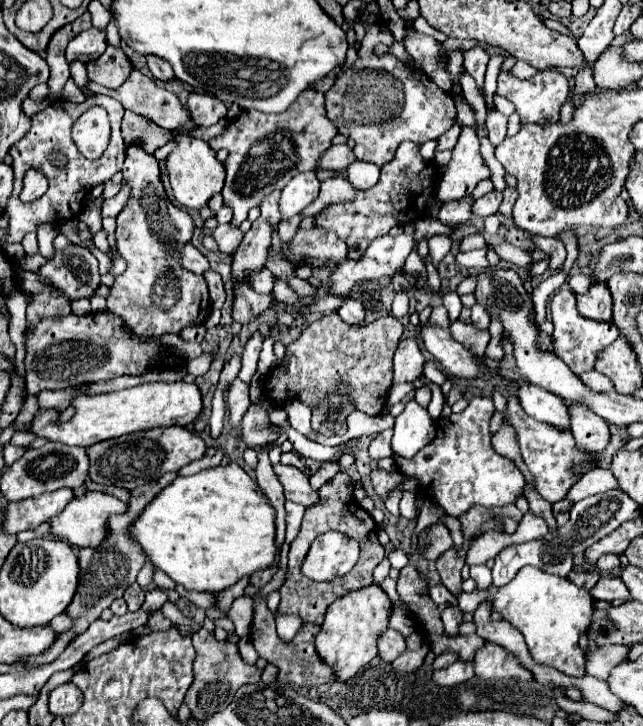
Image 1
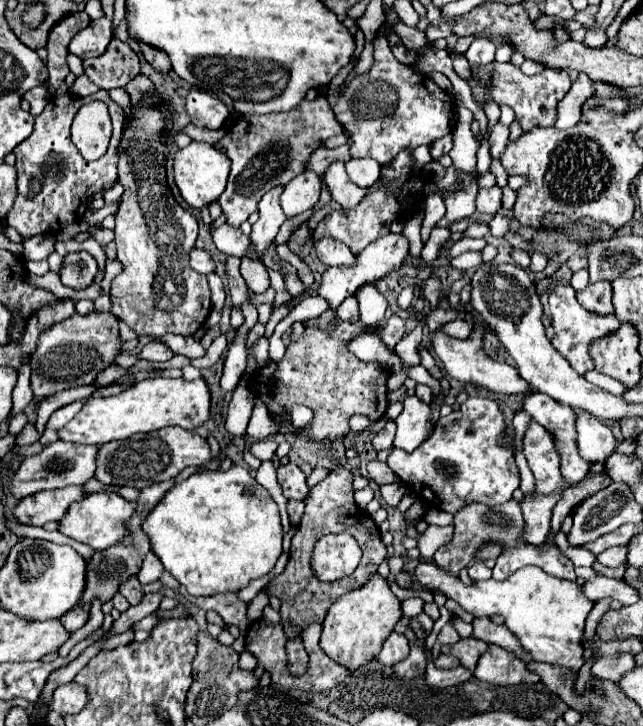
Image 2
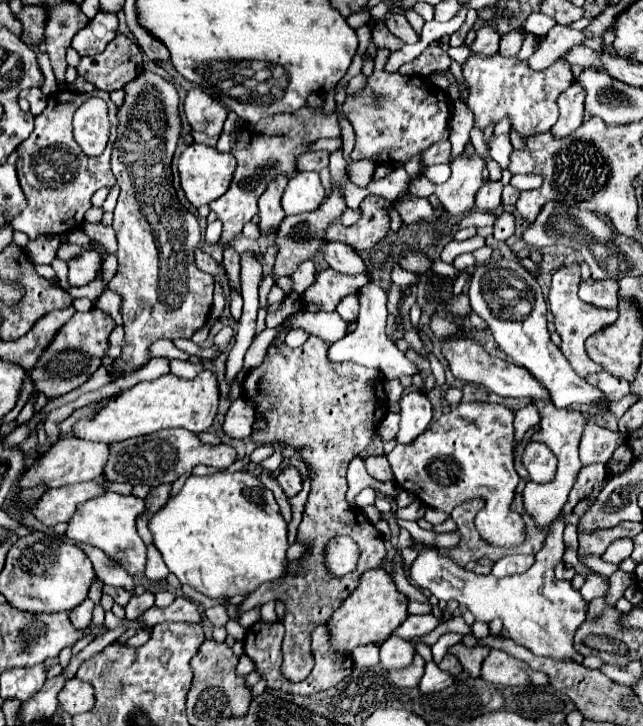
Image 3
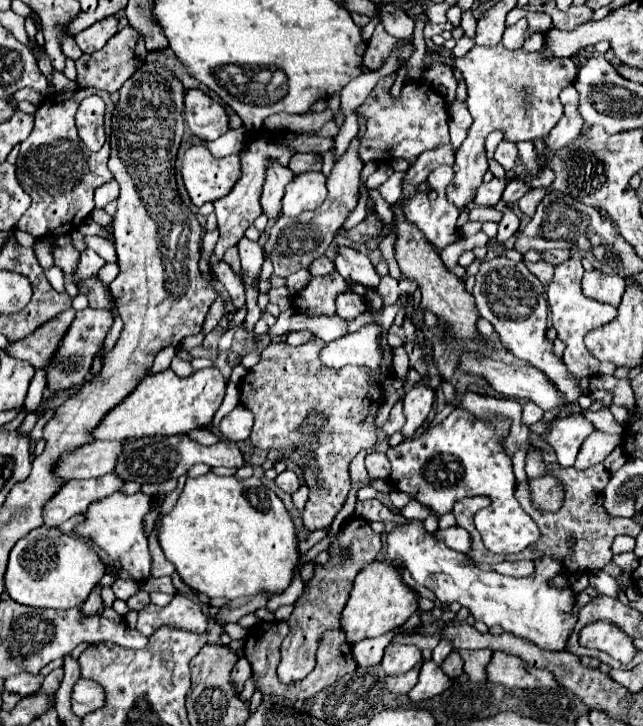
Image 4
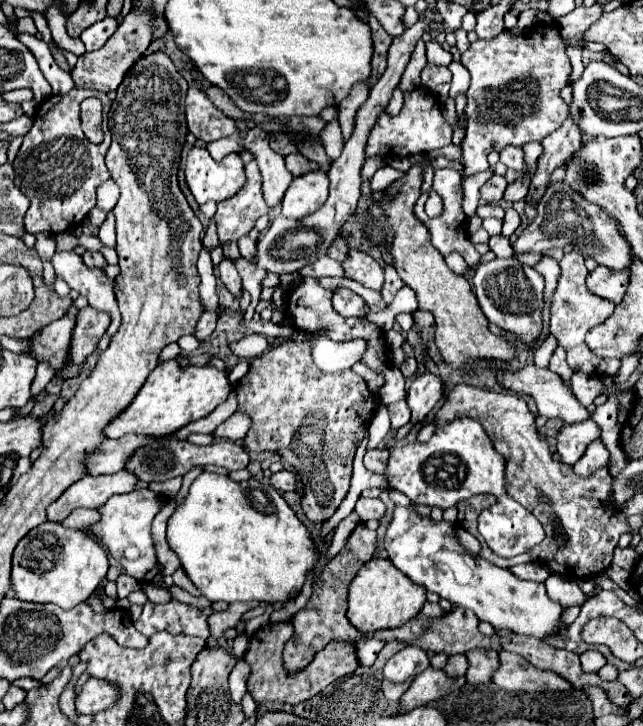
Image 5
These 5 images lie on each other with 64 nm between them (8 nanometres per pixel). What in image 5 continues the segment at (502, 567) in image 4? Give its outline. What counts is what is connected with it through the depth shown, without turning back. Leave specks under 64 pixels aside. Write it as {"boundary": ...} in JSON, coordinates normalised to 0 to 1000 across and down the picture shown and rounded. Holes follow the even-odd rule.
{"boundary":[[[834,774],[809,777],[809,780],[799,780],[793,782],[806,796],[815,796],[815,799],[827,799],[834,802],[846,802],[857,788],[849,780],[843,777],[834,777]]]}

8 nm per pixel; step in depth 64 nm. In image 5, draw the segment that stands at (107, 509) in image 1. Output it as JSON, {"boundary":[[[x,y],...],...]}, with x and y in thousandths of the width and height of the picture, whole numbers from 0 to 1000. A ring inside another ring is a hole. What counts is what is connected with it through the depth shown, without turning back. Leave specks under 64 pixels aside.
{"boundary":[[[218,672],[199,680],[180,680],[156,700],[159,716],[140,725],[140,733],[156,741],[171,766],[177,766],[184,777],[193,782],[193,788],[208,793],[215,802],[236,802],[240,793],[249,788],[236,744],[236,716],[260,690],[258,683],[249,685],[249,680],[236,678],[233,672]]]}

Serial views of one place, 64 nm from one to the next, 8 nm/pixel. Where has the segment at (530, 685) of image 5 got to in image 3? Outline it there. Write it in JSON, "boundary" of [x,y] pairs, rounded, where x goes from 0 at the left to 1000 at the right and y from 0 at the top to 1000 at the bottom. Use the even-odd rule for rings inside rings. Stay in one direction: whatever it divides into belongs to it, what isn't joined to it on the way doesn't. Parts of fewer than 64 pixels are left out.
{"boundary":[[[762,895],[750,915],[750,934],[784,945],[852,945],[852,931],[830,926],[812,909],[796,906],[781,895]]]}

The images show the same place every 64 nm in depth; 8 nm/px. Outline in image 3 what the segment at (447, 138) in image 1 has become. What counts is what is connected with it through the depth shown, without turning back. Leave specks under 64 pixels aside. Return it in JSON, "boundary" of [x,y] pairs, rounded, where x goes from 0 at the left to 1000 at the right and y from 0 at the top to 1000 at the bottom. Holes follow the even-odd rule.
{"boundary":[[[697,193],[678,196],[675,201],[669,201],[666,207],[656,209],[656,220],[653,220],[653,242],[659,240],[659,231],[675,229],[675,226],[700,226],[700,198]]]}

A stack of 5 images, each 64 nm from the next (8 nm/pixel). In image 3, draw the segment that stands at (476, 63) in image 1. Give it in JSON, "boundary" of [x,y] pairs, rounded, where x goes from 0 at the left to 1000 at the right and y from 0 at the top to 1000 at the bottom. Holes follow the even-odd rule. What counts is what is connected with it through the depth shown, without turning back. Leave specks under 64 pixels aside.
{"boundary":[[[753,33],[753,36],[743,39],[743,44],[740,44],[740,55],[734,58],[731,66],[734,66],[737,72],[765,77],[765,74],[771,74],[774,61],[778,61],[778,47],[774,47],[771,36],[768,36],[768,33]]]}

